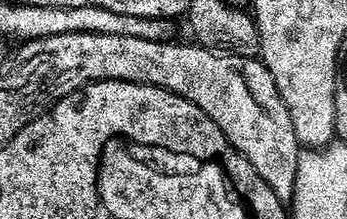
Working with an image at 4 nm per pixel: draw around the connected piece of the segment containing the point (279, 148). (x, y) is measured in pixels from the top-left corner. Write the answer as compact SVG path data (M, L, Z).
M65 33L64 35L56 35L55 37L35 39L23 44L17 50L17 53L20 55L20 61L24 61L24 63L30 61L30 73L36 73L36 75L32 75L32 81L34 83L30 83L30 87L34 87L34 91L42 91L42 93L36 93L36 95L42 95L42 107L44 107L46 113L49 113L59 101L62 101L68 95L72 95L73 93L79 94L87 87L94 87L99 83L109 83L111 81L127 81L130 85L151 85L157 89L167 89L168 92L175 93L182 100L192 102L196 107L200 107L200 111L204 111L216 122L220 127L220 131L224 131L226 138L233 143L234 148L239 149L250 160L252 167L256 167L258 174L274 188L279 199L284 203L293 202L294 189L297 187L300 146L296 131L292 127L292 115L280 95L277 83L274 82L274 76L268 72L261 60L253 57L231 57L225 53L215 53L212 49L203 49L197 43L189 43L190 45L165 45L166 43L162 39L159 41L145 41L139 37L117 37L116 35L96 35L95 33Z

